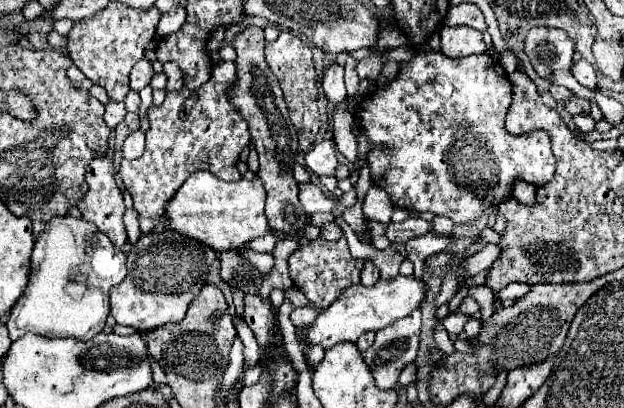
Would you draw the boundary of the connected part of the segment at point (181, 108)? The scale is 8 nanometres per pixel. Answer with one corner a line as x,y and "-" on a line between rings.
220,61
214,65
212,77
204,87
194,91
194,97
190,95
188,89
172,91
166,95
166,101
160,107
150,107
148,109
148,119
150,119
150,129
146,131
146,151
140,159
128,161
122,159
120,163
120,177
124,181
126,191
134,199
134,209
138,211
138,221
140,221
140,231
142,233
152,233
154,227
158,225
166,203
178,187
188,179
190,173
196,169
208,169
212,175
216,175
222,181
238,181
242,175
236,173
236,159
240,157
242,149
248,145
248,125
242,115
236,113
234,105
228,101
228,89
232,87
232,81
236,79
236,65
234,61

